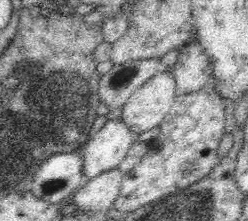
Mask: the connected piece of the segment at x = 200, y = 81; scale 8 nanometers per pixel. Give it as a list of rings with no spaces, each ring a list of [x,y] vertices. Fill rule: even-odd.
[[[197,41],[179,47],[180,54],[172,66],[176,94],[194,93],[212,82],[213,68],[208,55]]]

